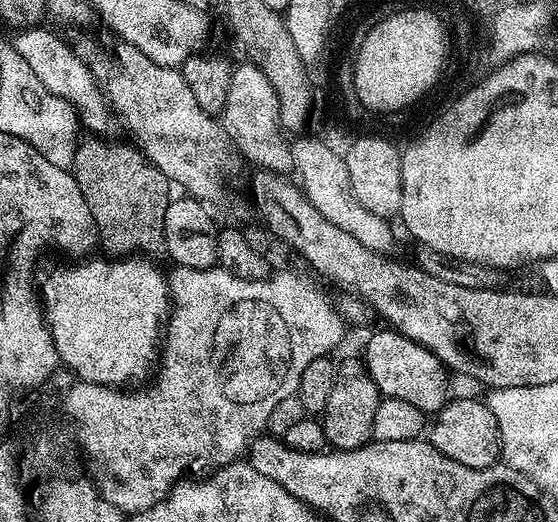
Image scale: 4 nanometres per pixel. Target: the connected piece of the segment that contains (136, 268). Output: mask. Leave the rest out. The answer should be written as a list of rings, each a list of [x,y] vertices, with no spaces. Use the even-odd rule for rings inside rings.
[[[97,257],[89,258],[87,261],[80,261],[77,267],[68,267],[65,271],[56,271],[44,283],[44,291],[42,287],[42,306],[46,316],[46,322],[52,340],[56,346],[56,358],[61,364],[64,363],[70,370],[76,374],[75,378],[80,381],[87,381],[89,383],[106,383],[109,385],[119,384],[119,379],[123,375],[132,375],[148,358],[153,355],[158,347],[158,331],[156,335],[156,315],[161,317],[167,316],[170,311],[170,296],[168,294],[168,280],[165,272],[160,272],[155,267],[155,262],[149,261],[144,257]]]

